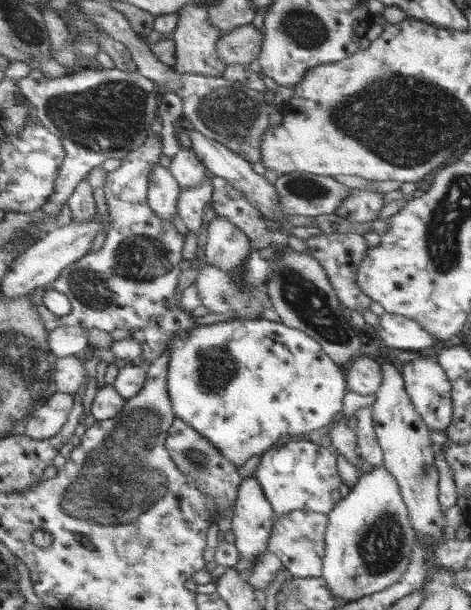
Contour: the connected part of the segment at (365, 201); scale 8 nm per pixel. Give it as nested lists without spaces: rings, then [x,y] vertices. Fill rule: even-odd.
[[[355,189],[353,195],[345,201],[345,205],[337,211],[337,215],[345,217],[349,221],[369,223],[369,221],[373,221],[381,213],[383,207],[385,207],[383,205],[383,195]]]

